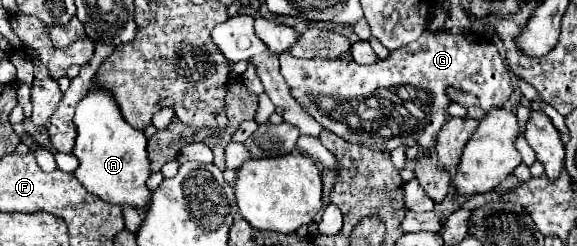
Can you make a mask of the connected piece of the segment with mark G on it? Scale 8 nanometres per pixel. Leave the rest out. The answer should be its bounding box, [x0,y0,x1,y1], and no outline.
[280,30,512,156]

